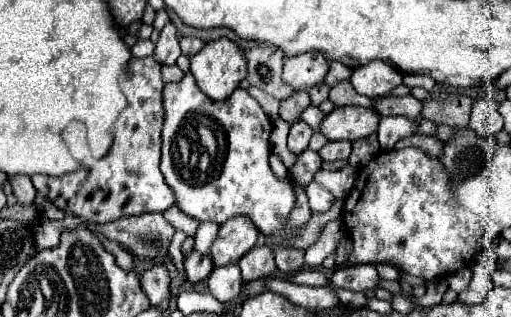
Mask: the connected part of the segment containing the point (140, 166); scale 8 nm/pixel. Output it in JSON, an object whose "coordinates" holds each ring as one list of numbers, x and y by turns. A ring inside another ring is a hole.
{"coordinates":[[132,58,130,76,126,78,122,90,128,100,120,122,114,130,114,142,106,156,100,160,86,158,80,168,62,176,42,176,34,174,32,182,36,190,44,194,52,204,56,204,66,214,82,216,90,222,102,224,112,222,122,216,164,212,174,200,174,192,166,186,160,172,160,146,162,146,162,66,152,58]]}

